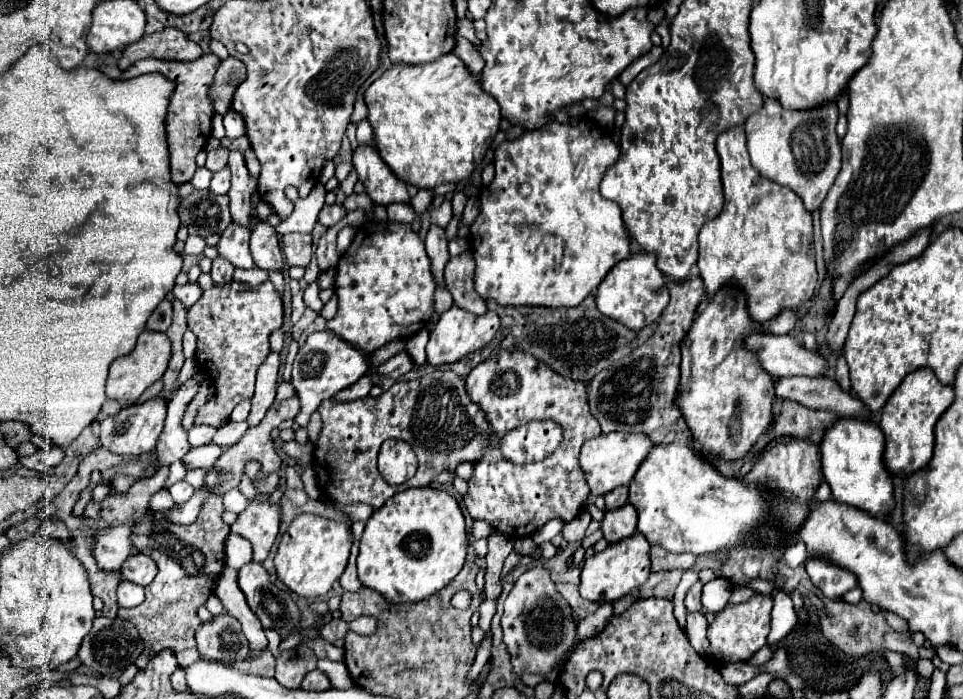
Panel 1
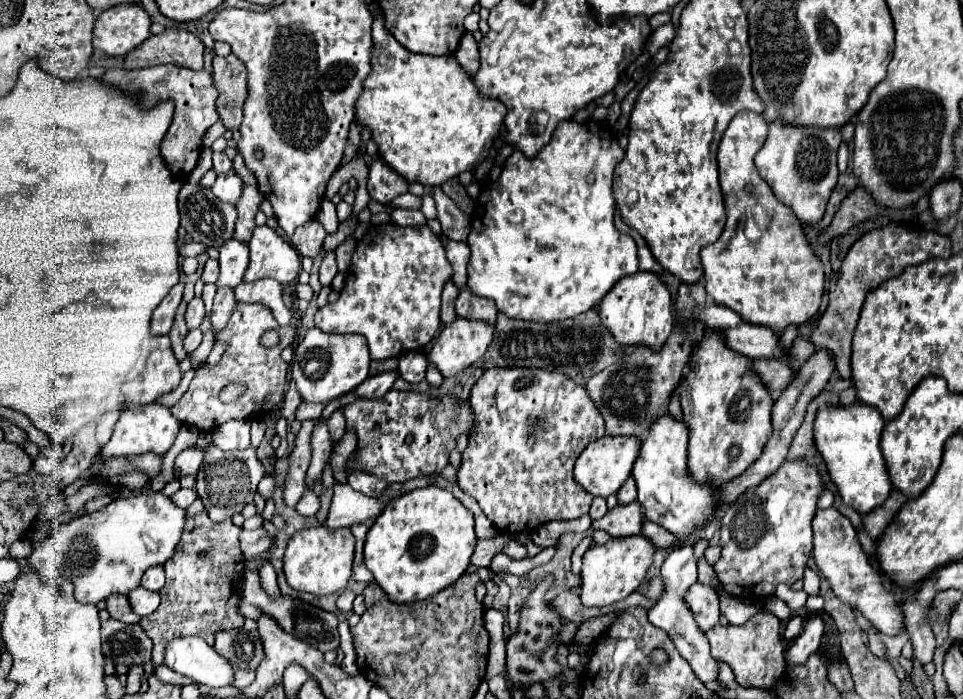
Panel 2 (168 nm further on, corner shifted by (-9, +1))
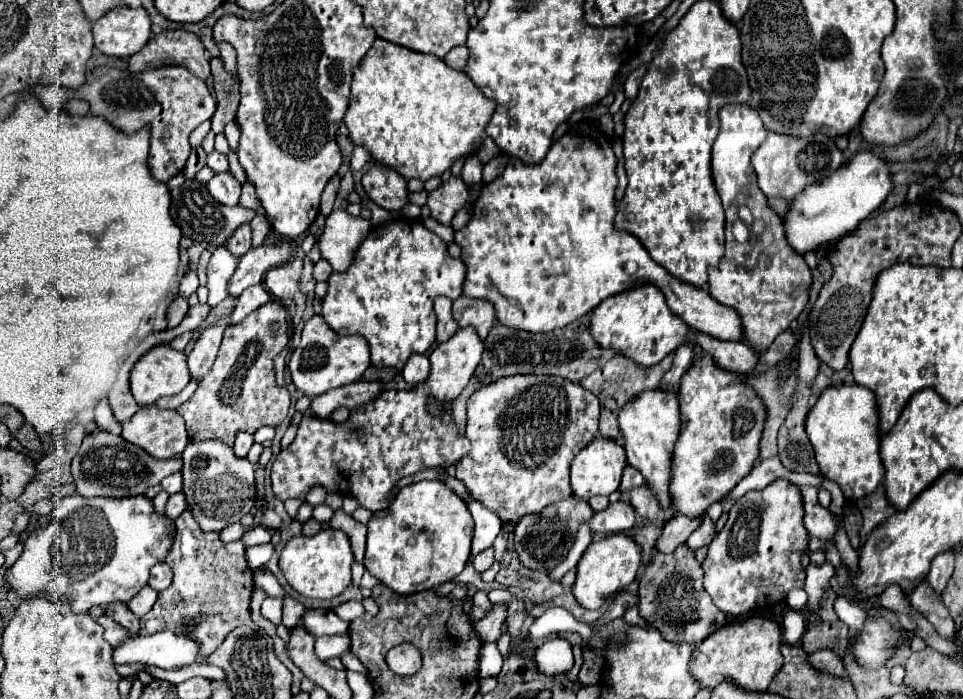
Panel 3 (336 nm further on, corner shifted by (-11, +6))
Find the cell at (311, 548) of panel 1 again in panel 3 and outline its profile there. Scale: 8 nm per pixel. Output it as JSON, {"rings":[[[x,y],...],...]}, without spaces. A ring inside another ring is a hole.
{"rings":[[[322,529],[320,533],[306,537],[292,537],[280,553],[280,569],[290,583],[290,587],[304,597],[332,599],[340,595],[350,585],[350,565],[352,565],[352,549],[346,533],[336,529]]]}

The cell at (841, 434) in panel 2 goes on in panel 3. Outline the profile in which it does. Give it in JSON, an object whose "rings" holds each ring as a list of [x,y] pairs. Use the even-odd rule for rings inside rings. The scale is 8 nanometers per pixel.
{"rings":[[[860,385],[828,387],[806,419],[806,435],[816,451],[820,471],[840,485],[846,501],[858,501],[876,491],[884,479],[880,461],[880,415],[870,389]]]}

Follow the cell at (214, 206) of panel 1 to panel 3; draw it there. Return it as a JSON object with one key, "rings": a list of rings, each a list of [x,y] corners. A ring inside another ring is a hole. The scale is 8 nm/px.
{"rings":[[[184,181],[178,189],[172,191],[172,205],[170,205],[170,213],[174,217],[174,221],[180,225],[182,235],[198,241],[198,243],[212,243],[212,245],[224,245],[228,241],[228,237],[246,221],[252,221],[256,211],[234,205],[234,207],[226,207],[226,205],[218,205],[218,201],[214,201],[214,197],[210,197],[210,191],[206,189],[206,185],[194,181]]]}

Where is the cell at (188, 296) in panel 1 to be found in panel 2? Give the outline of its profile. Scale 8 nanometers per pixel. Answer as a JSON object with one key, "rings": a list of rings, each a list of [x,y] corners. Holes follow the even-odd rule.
{"rings":[[[194,298],[190,304],[188,304],[188,312],[186,312],[186,324],[188,324],[188,330],[194,330],[202,324],[206,316],[206,308],[204,308],[204,302],[202,298]]]}

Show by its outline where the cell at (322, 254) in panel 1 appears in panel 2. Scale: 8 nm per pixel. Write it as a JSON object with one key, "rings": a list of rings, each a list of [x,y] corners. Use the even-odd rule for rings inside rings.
{"rings":[[[326,252],[324,260],[322,260],[322,266],[320,266],[320,284],[322,286],[330,286],[332,278],[338,274],[338,268],[336,268],[336,254],[334,252]]]}

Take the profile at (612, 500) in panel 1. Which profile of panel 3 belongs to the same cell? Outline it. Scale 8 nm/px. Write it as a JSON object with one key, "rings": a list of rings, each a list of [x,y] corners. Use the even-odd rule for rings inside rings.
{"rings":[[[630,465],[624,469],[622,483],[620,483],[620,493],[630,493],[632,489],[638,489],[638,485],[644,485],[644,477],[640,475],[638,469],[632,469]]]}

